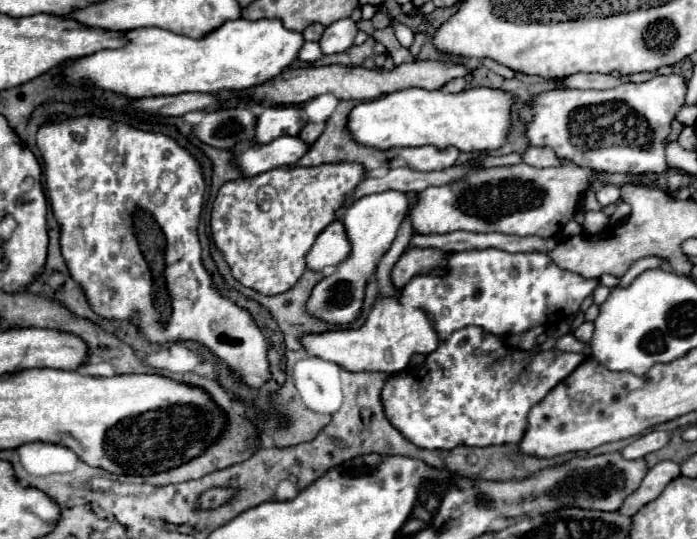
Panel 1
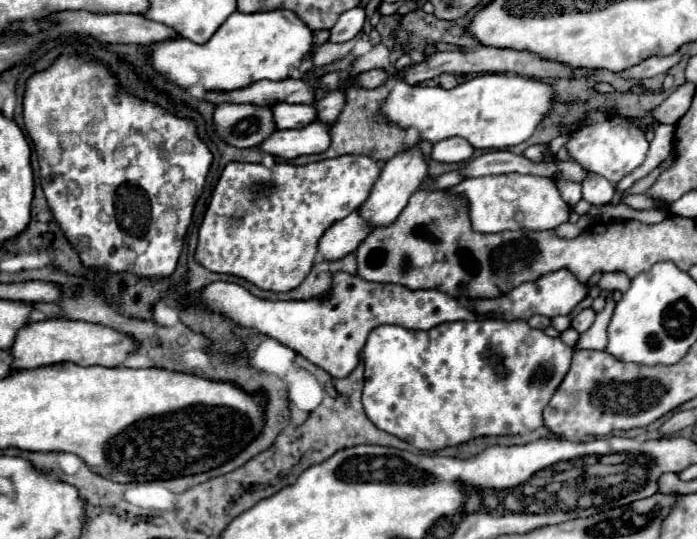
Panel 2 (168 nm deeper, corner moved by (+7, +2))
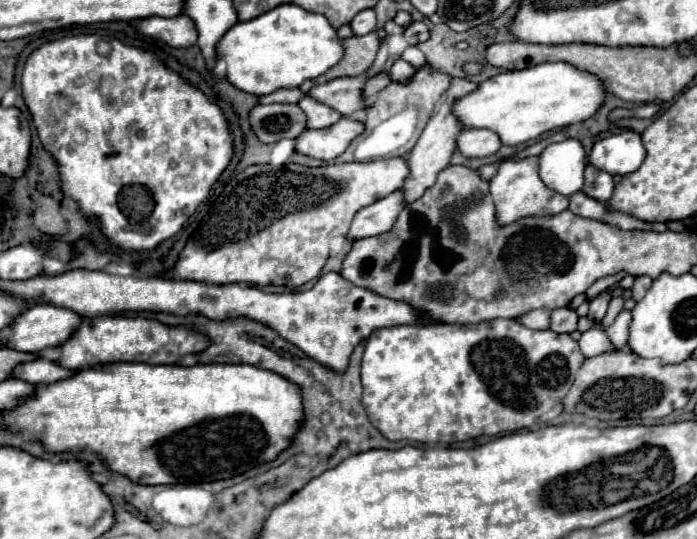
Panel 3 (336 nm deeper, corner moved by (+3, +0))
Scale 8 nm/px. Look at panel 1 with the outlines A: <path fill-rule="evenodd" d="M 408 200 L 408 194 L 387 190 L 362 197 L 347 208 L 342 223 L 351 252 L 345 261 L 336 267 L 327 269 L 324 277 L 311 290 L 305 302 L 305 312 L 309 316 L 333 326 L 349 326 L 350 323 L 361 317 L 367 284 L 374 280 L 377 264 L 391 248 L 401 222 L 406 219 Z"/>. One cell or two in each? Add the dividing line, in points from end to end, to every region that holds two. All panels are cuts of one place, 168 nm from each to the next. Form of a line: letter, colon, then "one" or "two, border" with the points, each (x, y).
A: one

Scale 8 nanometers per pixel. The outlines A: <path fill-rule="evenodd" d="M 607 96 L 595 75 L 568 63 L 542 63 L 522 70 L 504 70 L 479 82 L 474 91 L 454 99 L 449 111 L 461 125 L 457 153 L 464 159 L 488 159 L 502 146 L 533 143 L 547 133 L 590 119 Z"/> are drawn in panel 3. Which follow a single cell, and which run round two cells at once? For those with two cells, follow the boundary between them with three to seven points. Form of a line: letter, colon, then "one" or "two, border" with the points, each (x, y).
A: two, border (462, 129), (489, 129), (503, 145)

